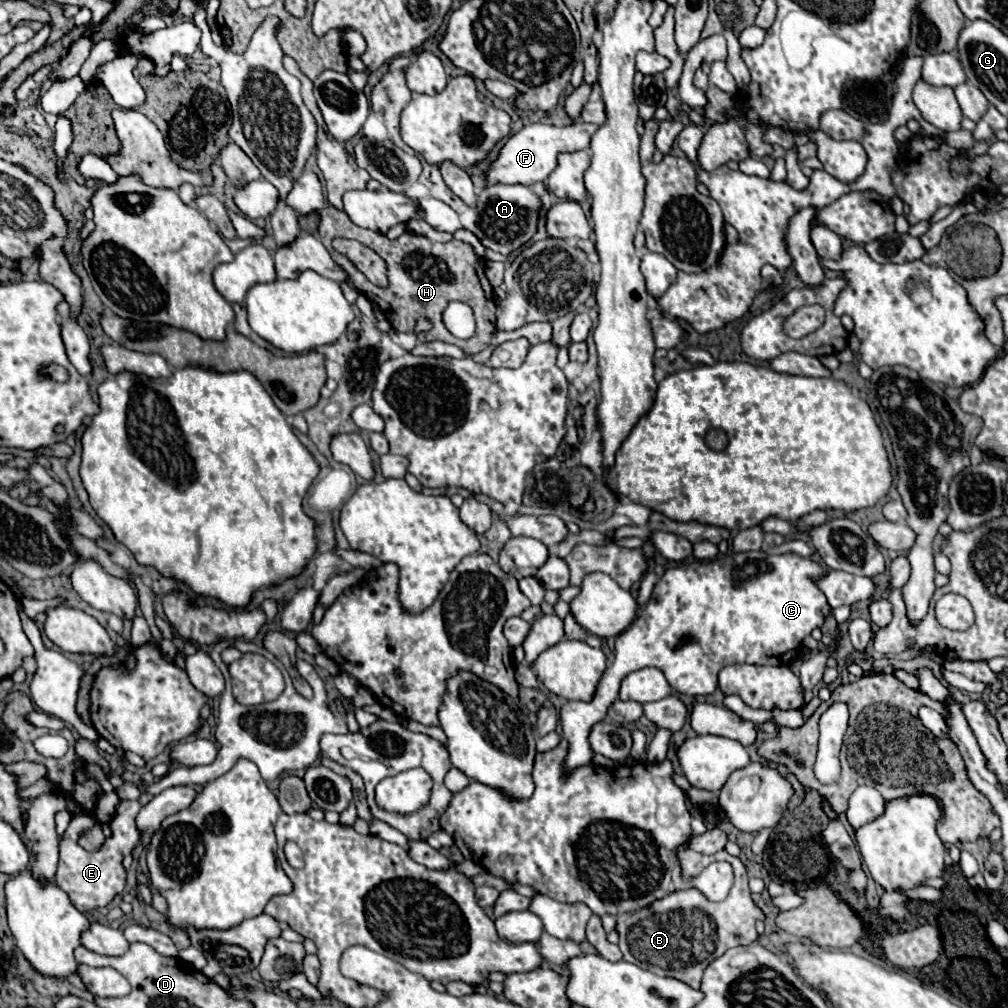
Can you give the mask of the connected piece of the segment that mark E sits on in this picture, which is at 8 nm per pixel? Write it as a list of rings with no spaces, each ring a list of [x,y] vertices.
[[[142,791],[140,799],[122,801],[116,809],[114,819],[110,821],[114,835],[110,839],[106,839],[106,843],[100,847],[100,851],[94,851],[94,853],[88,853],[78,845],[78,839],[84,835],[84,831],[90,831],[94,825],[92,817],[74,815],[74,819],[70,821],[70,827],[66,829],[64,841],[60,841],[60,861],[58,861],[58,871],[56,871],[56,885],[70,897],[72,905],[80,913],[88,913],[88,911],[106,907],[126,887],[126,869],[122,867],[122,857],[128,855],[140,843],[140,831],[136,827],[136,815],[150,799],[152,799],[152,795]]]

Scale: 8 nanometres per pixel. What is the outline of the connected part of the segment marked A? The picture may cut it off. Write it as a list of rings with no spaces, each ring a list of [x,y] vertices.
[[[488,185],[478,195],[478,225],[476,235],[480,237],[484,247],[496,249],[502,255],[510,255],[512,251],[520,249],[524,243],[528,243],[538,227],[538,215],[540,215],[542,201],[540,197],[526,185]]]

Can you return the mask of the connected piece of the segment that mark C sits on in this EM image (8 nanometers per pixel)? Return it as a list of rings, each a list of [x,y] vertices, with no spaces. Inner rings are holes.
[[[748,551],[732,555],[720,555],[710,563],[686,561],[678,567],[666,569],[666,573],[656,581],[648,605],[640,617],[624,629],[616,639],[616,659],[606,669],[604,677],[598,683],[596,695],[590,703],[584,701],[566,701],[560,709],[562,735],[568,741],[568,753],[562,763],[562,771],[568,773],[576,767],[592,763],[592,749],[588,743],[590,729],[606,717],[608,707],[618,699],[618,689],[622,679],[642,667],[658,667],[664,671],[672,689],[684,695],[710,695],[718,687],[718,673],[724,665],[732,663],[756,663],[756,665],[784,665],[792,663],[806,635],[812,629],[822,627],[824,617],[832,607],[828,605],[826,595],[818,589],[818,579],[826,577],[828,569],[820,567],[812,559],[804,559],[796,553],[766,555],[762,551]]]

